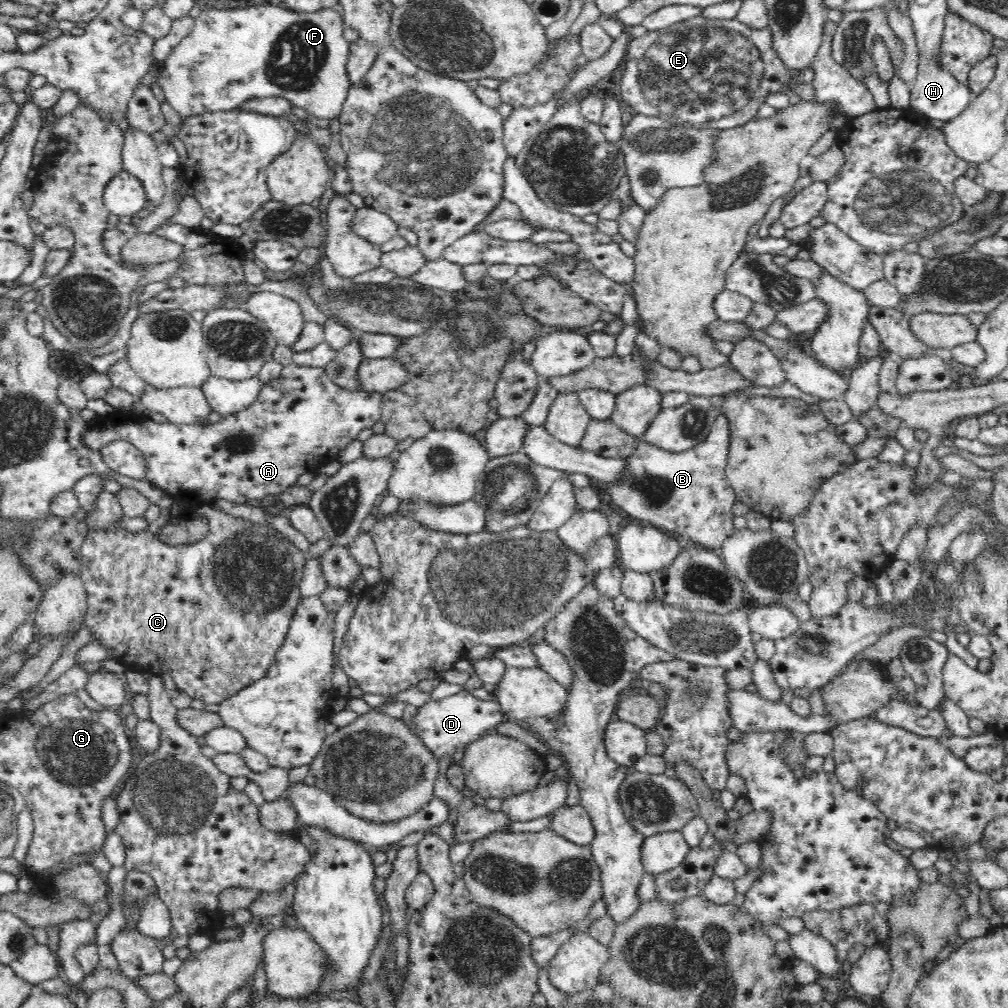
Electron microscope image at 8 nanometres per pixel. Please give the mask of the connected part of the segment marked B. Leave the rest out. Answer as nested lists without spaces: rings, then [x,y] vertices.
[[[720,413],[712,425],[710,434],[706,436],[706,440],[681,454],[668,453],[640,439],[639,448],[636,448],[632,456],[626,459],[626,470],[624,470],[624,476],[620,478],[620,482],[616,482],[616,484],[596,483],[596,485],[610,494],[614,504],[623,508],[635,519],[638,518],[642,524],[652,525],[663,531],[674,532],[676,536],[686,536],[686,538],[693,540],[696,545],[719,551],[724,540],[735,529],[732,519],[735,516],[733,506],[737,501],[737,496],[725,475],[730,443],[728,417],[724,413]]]

